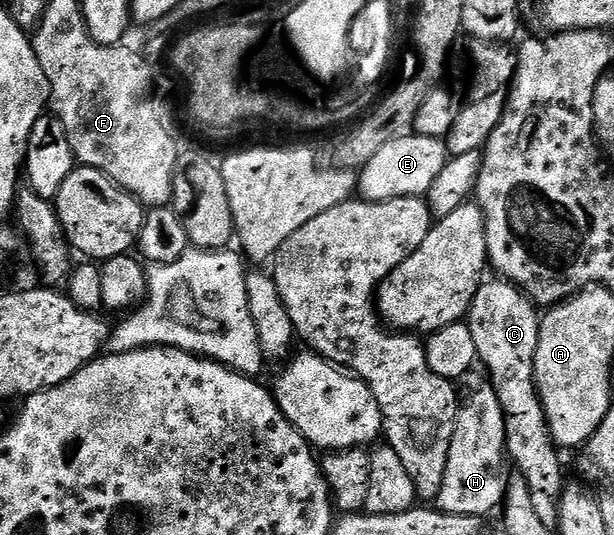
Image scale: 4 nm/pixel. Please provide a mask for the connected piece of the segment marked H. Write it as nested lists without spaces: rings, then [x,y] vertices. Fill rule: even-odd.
[[[490,386],[476,388],[468,397],[463,397],[456,414],[454,438],[450,442],[450,454],[446,458],[446,474],[442,474],[440,493],[436,495],[435,503],[444,512],[450,514],[474,514],[487,517],[501,507],[503,494],[506,490],[506,434],[504,433],[504,415],[498,406],[498,396]]]

